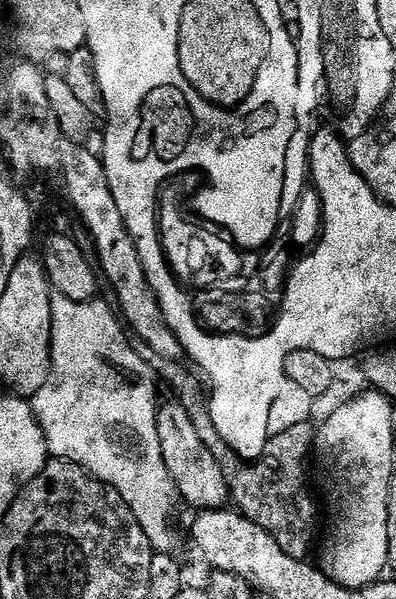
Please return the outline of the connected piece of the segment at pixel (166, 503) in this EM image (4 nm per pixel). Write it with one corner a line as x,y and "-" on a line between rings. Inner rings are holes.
52,293
51,311
51,374
30,399
39,427
47,437
48,451
56,458
77,463
94,478
108,482
127,501
133,516
137,516
145,536
149,536
152,551
178,551
179,534
171,527
177,491
161,456
161,440
157,436
159,411
155,402
157,375
154,369
131,347
124,323
111,315
110,308
102,300
78,302

